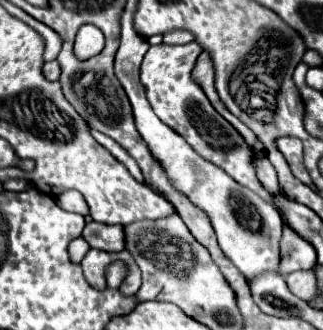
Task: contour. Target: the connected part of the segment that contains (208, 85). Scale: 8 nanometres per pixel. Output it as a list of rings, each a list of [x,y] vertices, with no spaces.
[[[201,53],[195,67],[193,67],[193,79],[199,83],[199,87],[205,91],[205,95],[209,97],[211,105],[221,113],[221,115],[227,115],[227,109],[223,107],[217,91],[215,91],[215,85],[213,85],[213,77],[215,77],[215,71],[213,71],[213,63],[211,63],[211,57],[209,53]]]

